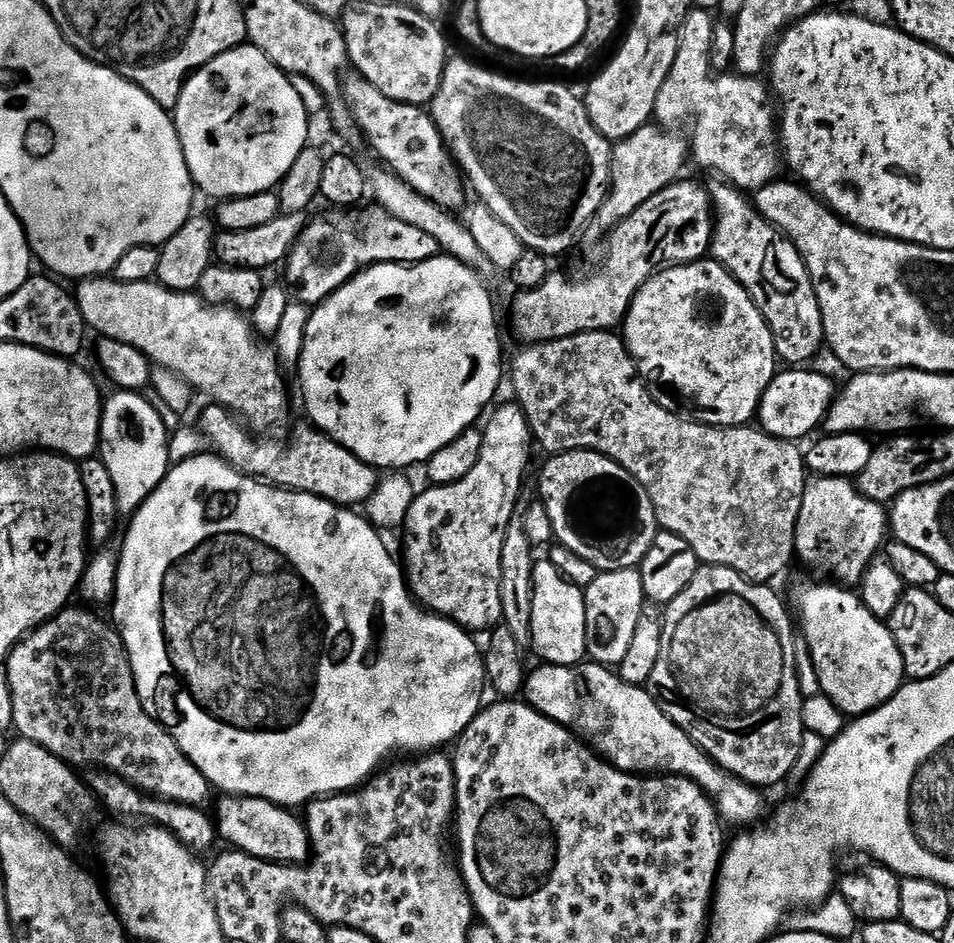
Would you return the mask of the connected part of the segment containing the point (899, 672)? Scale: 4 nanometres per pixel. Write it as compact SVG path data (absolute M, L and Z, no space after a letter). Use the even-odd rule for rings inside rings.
M829 583L816 584L800 596L800 620L804 623L805 636L803 639L811 652L821 693L831 699L845 717L863 718L883 709L899 693L906 680L904 659L893 629L888 629L884 625L887 623L875 616L855 591Z

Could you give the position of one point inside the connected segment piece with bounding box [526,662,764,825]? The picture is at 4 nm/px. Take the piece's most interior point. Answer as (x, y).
(623, 723)

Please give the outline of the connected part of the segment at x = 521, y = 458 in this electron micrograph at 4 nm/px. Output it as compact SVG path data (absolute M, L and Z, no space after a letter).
M519 403L504 404L492 416L488 429L484 432L484 449L481 447L478 452L479 459L473 464L471 472L467 476L457 479L455 482L445 483L443 486L432 486L429 492L417 495L409 505L406 514L404 528L404 560L402 556L402 568L406 573L406 583L415 599L425 609L436 614L450 614L461 628L471 630L473 633L480 632L483 628L492 628L496 623L500 624L504 619L504 603L506 601L506 576L504 580L504 547L508 544L508 527L516 516L516 503L520 500L520 487L524 484L524 475L528 472L528 463L532 460L532 444L534 448L534 433L528 426L528 420Z

